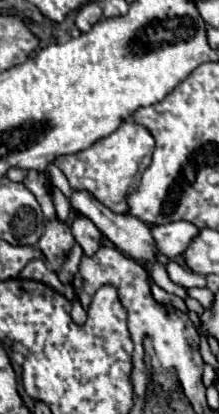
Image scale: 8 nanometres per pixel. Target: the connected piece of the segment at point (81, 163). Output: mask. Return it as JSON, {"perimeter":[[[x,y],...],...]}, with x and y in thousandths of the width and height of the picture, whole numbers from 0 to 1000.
{"perimeter":[[[580,287],[507,326],[452,336],[406,360],[260,379],[242,394],[279,413],[297,413],[324,457],[397,457],[406,466],[434,471],[452,490],[470,490],[516,514],[580,514],[589,505],[580,471],[607,461],[607,432],[644,394],[662,394],[662,384],[699,374],[699,360],[708,360],[699,326],[653,302],[626,302],[598,287]]]}

